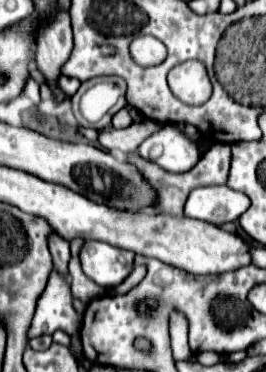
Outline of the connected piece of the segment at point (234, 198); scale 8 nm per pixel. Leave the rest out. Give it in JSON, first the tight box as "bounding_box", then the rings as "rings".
{"bounding_box":[184,186,250,226],"rings":[[[198,186],[188,194],[184,216],[218,226],[222,222],[234,222],[246,206],[250,206],[248,196],[228,186]]]}

